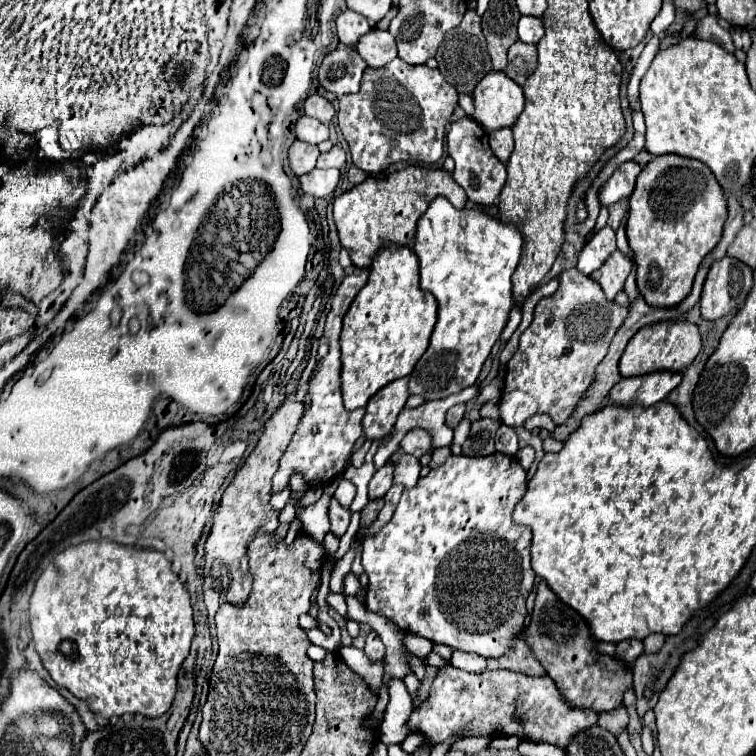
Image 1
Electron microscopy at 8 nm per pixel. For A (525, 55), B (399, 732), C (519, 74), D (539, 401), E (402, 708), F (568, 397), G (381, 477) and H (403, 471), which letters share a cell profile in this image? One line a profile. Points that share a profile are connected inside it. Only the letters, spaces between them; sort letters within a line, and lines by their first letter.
A C
B E
D F
G
H

